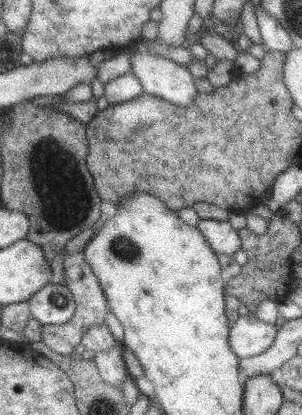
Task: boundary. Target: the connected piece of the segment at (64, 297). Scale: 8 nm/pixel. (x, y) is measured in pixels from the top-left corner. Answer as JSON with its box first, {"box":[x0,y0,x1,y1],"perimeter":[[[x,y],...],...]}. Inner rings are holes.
{"box":[27,285,76,327],"perimeter":[[[46,285],[27,303],[31,317],[44,327],[60,327],[75,315],[76,303],[65,285]]]}

